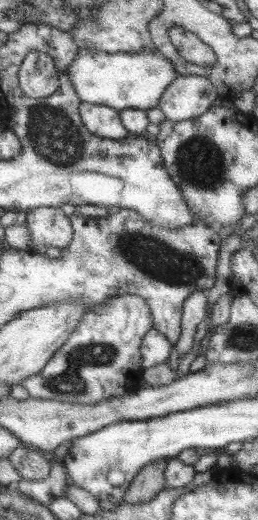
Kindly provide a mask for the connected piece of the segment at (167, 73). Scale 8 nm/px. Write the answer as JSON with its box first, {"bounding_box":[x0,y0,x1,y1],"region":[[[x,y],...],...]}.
{"bounding_box":[68,47,180,110],"region":[[[155,47],[150,53],[117,54],[81,48],[79,58],[73,62],[68,73],[83,102],[107,105],[121,110],[157,108],[165,92],[180,75],[175,63],[159,47]]]}

